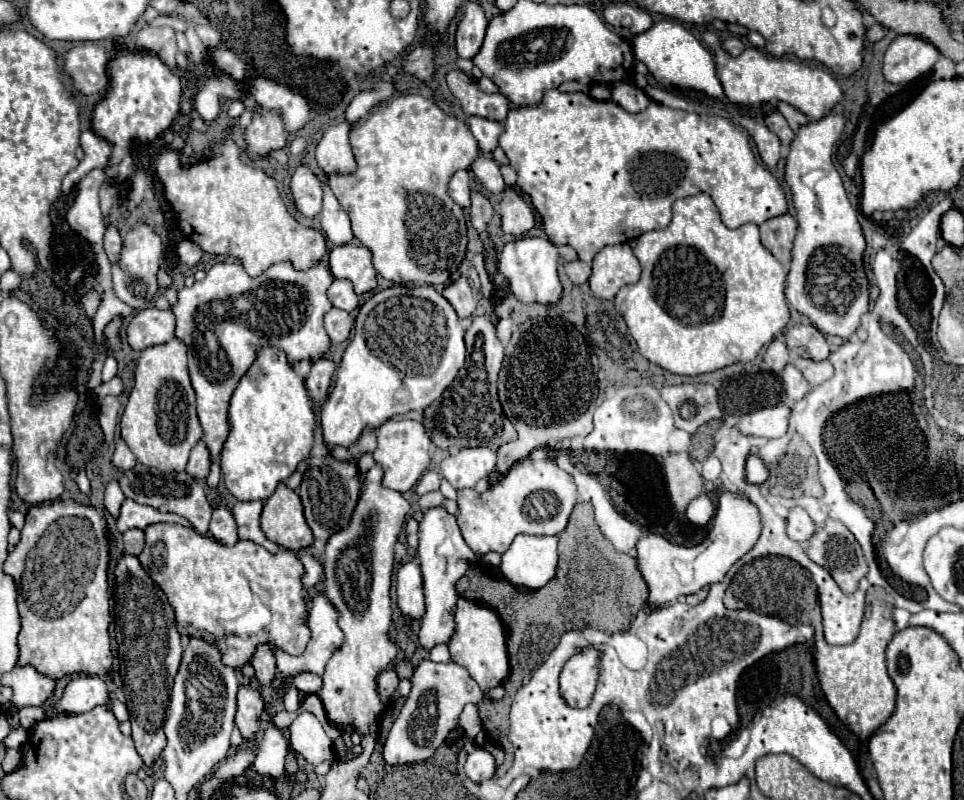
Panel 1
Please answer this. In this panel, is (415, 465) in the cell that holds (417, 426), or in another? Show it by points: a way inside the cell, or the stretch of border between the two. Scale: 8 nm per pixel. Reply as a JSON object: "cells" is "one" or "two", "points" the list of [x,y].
{"cells":"one","points":[[411,446]]}

